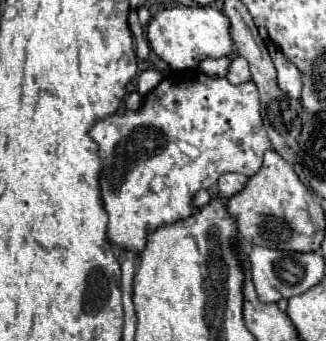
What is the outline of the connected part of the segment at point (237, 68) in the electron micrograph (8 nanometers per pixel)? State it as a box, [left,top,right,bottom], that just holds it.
[227,56,251,84]

